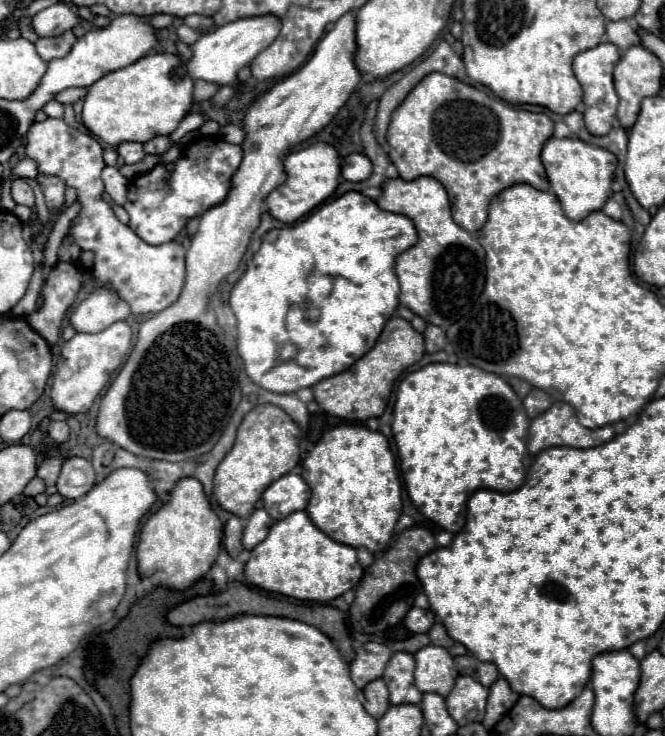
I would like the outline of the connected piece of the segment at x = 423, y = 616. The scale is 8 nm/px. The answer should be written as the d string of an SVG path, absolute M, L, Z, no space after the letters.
M412 607L406 617L404 617L404 625L412 631L412 633L426 633L432 623L434 623L434 613L430 609L418 609L418 607Z

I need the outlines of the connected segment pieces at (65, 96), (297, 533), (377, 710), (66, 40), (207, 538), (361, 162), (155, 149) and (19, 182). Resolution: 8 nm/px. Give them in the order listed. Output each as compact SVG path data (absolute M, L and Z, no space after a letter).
M82 87L82 89L64 89L64 91L58 93L54 99L60 101L60 103L76 103L80 97L84 97L84 93L86 93L84 87Z
M296 511L286 519L276 521L270 527L268 537L252 549L244 575L248 583L266 591L282 593L300 601L328 603L344 591L354 589L360 583L364 569L356 559L354 547L330 539L310 521L306 511Z
M376 679L372 683L368 683L364 687L364 695L366 695L366 701L364 701L364 709L374 717L374 719L380 719L388 707L390 707L390 701L388 701L388 687L382 679Z
M66 31L64 35L58 37L44 37L36 41L36 51L44 61L52 61L52 59L60 59L66 57L70 47L76 43L76 37L72 31Z
M194 477L178 479L170 491L170 499L144 523L136 547L138 571L154 585L170 589L186 589L198 581L216 561L222 541L222 521L212 511L202 483Z
M352 153L342 163L342 177L346 181L364 181L370 177L370 173L372 173L372 163L366 155Z
M154 137L148 143L144 143L144 151L146 153L164 153L164 151L168 151L170 145L172 145L170 137Z
M14 179L12 181L12 199L20 205L26 205L26 207L34 209L34 191L26 183L26 179Z

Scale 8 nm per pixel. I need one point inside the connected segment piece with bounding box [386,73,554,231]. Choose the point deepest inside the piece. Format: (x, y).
(476, 145)

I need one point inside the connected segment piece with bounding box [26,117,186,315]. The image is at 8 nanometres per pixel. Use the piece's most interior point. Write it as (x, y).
(148, 278)

